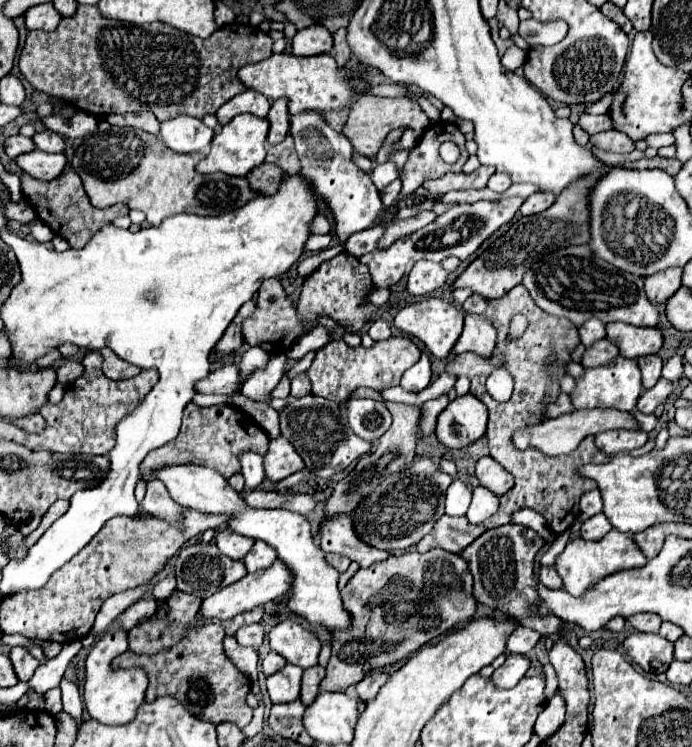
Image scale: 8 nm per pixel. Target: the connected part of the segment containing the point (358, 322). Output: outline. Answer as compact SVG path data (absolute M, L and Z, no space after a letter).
M340 253L334 259L322 263L310 277L306 277L300 299L296 303L300 321L304 325L304 333L310 333L320 317L330 317L338 325L350 331L360 331L368 323L368 319L378 311L378 307L364 303L370 291L372 291L372 279L368 267L362 265L356 257L348 253Z

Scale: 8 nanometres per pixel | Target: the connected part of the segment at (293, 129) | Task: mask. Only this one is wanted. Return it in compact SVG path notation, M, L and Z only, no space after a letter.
M302 111L290 115L290 135L294 137L294 147L302 161L302 173L312 181L318 197L322 197L334 213L336 219L334 235L340 239L340 243L344 245L350 235L376 225L376 221L384 213L384 205L370 175L360 171L350 161L352 157L350 141L338 131L334 131L326 123L324 115L318 111Z

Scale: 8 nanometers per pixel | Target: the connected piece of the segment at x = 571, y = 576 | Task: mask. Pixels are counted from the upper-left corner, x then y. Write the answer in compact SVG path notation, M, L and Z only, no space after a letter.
M616 529L608 531L608 535L604 535L600 541L584 541L584 539L574 539L566 545L564 553L556 559L556 571L558 575L564 579L564 589L572 595L580 595L584 593L592 581L606 577L610 573L616 573L620 569L634 569L634 567L642 567L648 559L644 557L644 553L640 551L640 547L634 543L632 535L620 533Z

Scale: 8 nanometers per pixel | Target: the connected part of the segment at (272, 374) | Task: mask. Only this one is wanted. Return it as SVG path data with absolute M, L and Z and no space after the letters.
M274 355L266 369L254 371L254 375L244 383L240 393L254 403L270 403L272 401L270 393L286 373L286 363L288 363L286 355Z

